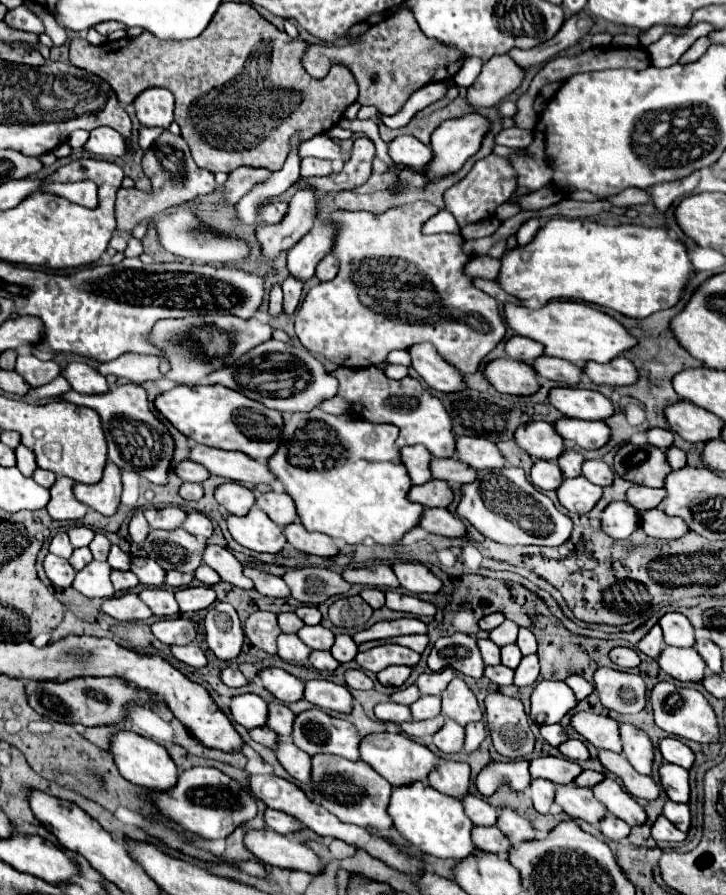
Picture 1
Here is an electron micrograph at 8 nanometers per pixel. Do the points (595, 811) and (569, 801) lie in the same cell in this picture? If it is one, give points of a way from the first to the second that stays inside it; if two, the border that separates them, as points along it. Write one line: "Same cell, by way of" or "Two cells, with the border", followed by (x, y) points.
Same cell, by way of (582, 807)

